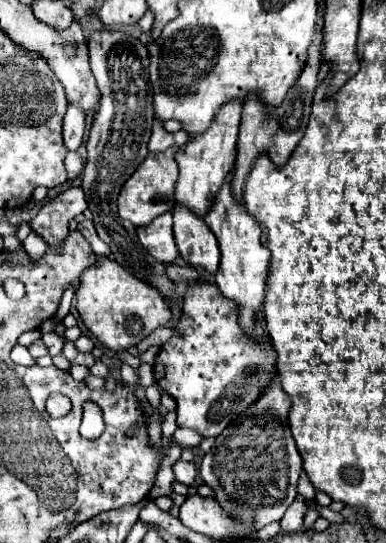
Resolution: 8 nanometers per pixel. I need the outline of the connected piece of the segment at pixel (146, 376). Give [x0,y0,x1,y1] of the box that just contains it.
[137,364,155,390]

